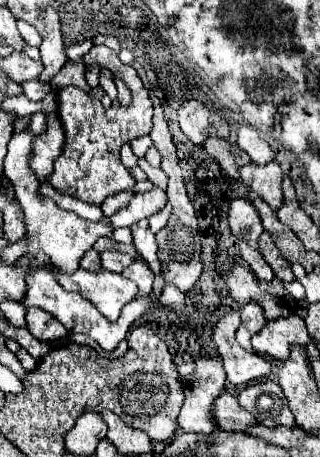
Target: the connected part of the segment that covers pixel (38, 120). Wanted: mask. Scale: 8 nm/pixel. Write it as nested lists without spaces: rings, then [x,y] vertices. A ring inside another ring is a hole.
[[[35,113],[35,115],[31,115],[31,121],[29,121],[27,129],[29,129],[33,135],[39,135],[39,133],[43,133],[43,131],[47,129],[45,115],[43,115],[43,113]]]

